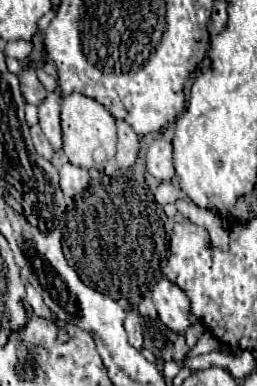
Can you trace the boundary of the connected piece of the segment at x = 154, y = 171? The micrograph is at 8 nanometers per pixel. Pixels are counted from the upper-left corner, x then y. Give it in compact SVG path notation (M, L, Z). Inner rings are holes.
M156 139L146 153L146 167L148 173L154 175L158 181L172 181L176 171L172 163L172 143L164 139Z

